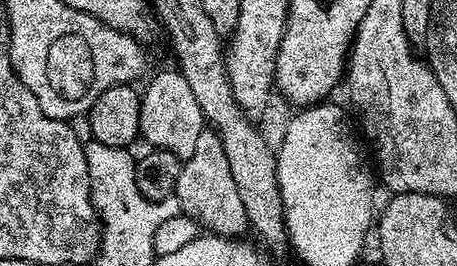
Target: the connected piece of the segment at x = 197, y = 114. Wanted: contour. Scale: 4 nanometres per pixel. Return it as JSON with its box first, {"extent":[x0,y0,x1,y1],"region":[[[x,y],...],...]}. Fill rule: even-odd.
{"extent":[139,67,205,159],"region":[[[170,67],[164,73],[159,73],[147,85],[147,90],[142,90],[141,96],[141,123],[139,124],[139,137],[148,141],[151,149],[164,149],[180,159],[185,159],[193,155],[193,150],[197,148],[197,139],[205,127],[201,106],[197,103],[197,95],[193,95],[193,90],[189,88],[189,83],[185,83],[185,75],[179,73],[178,68]]]}

